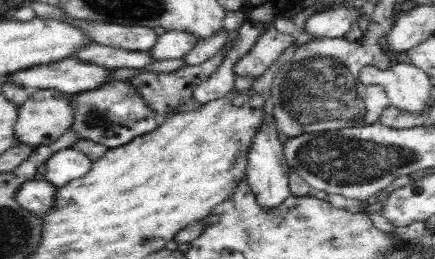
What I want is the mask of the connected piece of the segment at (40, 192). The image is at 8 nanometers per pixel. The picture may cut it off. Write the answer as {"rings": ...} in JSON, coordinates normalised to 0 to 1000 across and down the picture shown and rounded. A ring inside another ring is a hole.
{"rings":[[[103,695],[57,703],[37,737],[39,788],[85,834],[108,830],[129,780],[129,722]]]}

